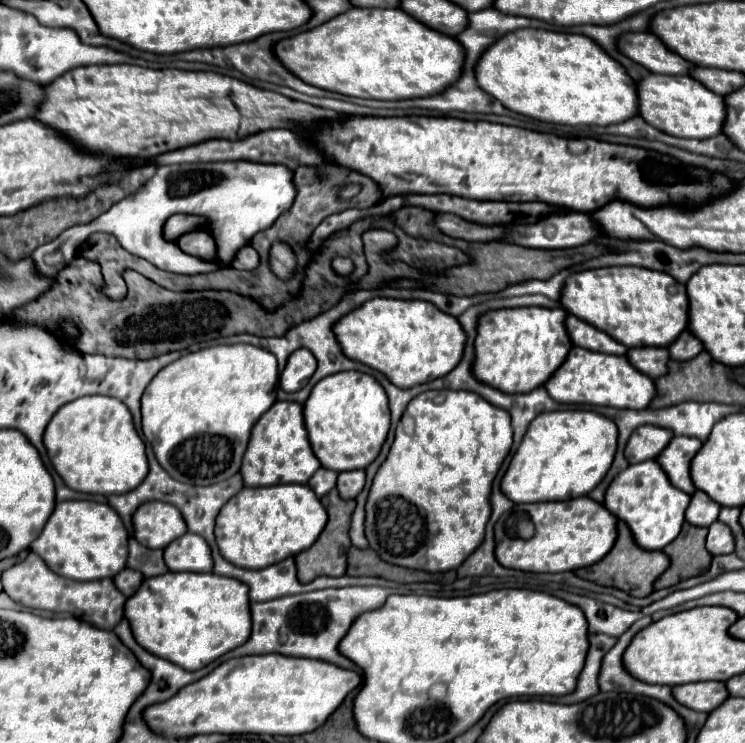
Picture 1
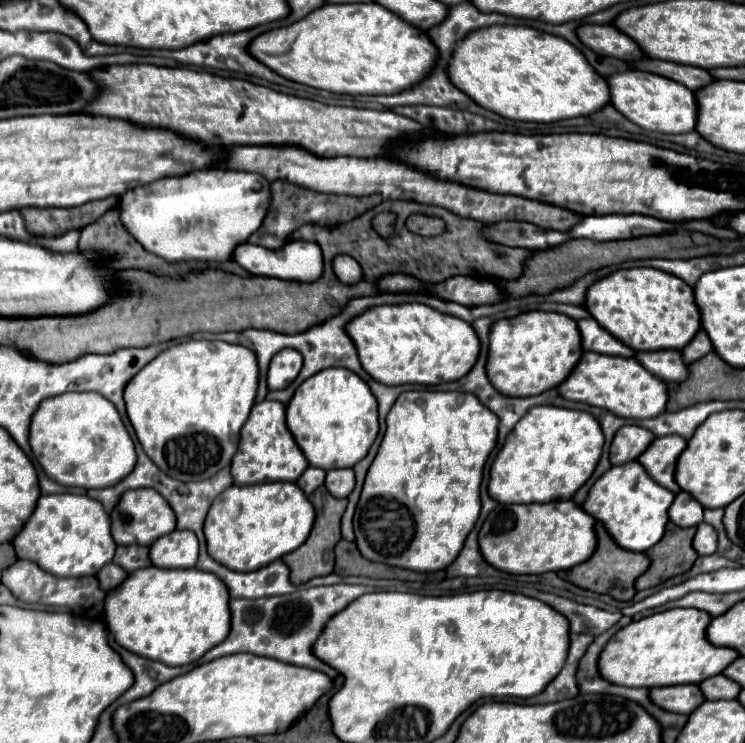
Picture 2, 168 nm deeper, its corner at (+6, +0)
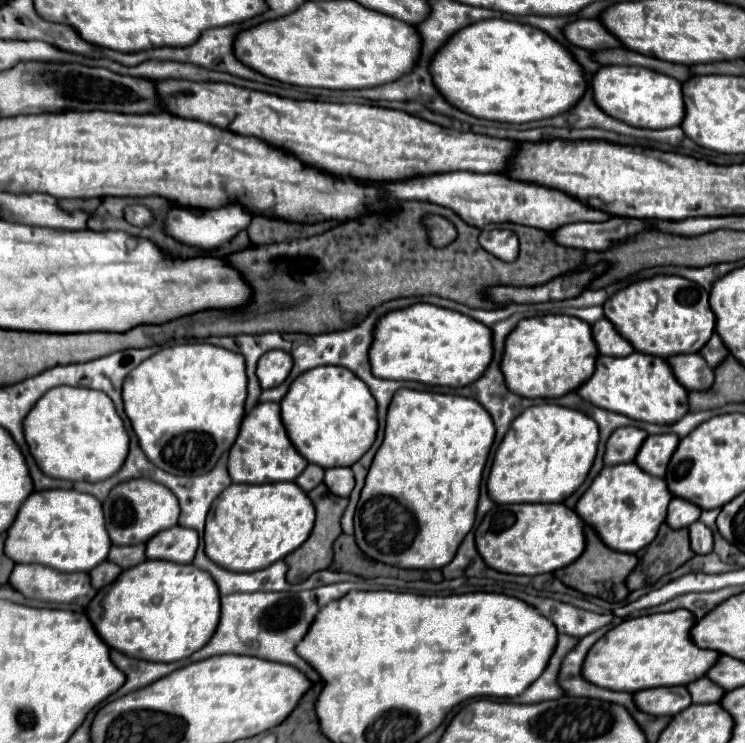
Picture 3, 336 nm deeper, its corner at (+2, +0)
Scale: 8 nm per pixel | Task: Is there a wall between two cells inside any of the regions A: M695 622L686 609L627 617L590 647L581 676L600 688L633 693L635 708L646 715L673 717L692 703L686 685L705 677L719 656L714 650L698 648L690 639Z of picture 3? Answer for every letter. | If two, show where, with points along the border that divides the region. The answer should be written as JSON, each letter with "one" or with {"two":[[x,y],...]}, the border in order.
{"A":{"two":[[685,686],[680,684],[658,686],[632,692]]}}

